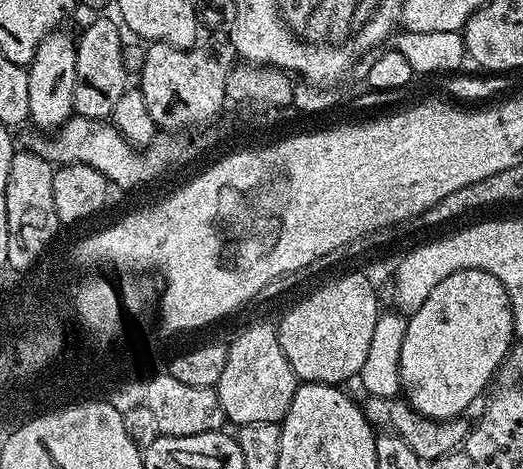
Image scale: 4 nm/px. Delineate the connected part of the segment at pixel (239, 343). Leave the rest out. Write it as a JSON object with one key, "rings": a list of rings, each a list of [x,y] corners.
{"rings":[[[250,324],[234,341],[228,344],[228,359],[224,364],[216,391],[227,421],[234,426],[248,422],[272,422],[277,424],[286,416],[294,397],[296,377],[288,358],[282,356],[277,346],[271,352],[262,352],[262,336],[273,337],[276,328],[271,324]]]}

